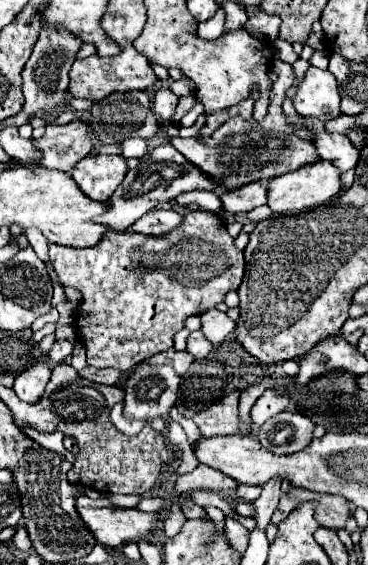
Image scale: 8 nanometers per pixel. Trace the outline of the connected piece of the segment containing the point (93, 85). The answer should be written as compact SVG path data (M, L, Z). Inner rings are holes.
M132 46L124 48L114 58L102 58L102 56L88 56L82 60L76 60L70 70L70 86L68 92L72 98L86 98L90 102L98 102L106 98L112 92L130 92L130 90L148 90L156 82L156 74L152 72L152 66L142 54L134 52Z

